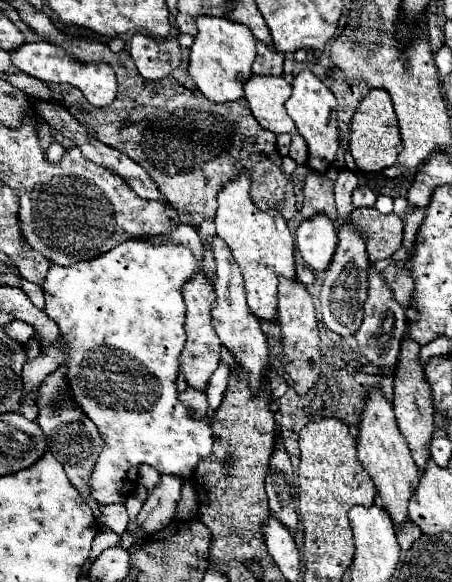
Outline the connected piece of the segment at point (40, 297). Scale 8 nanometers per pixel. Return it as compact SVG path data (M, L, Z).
M23 279L20 284L20 288L29 296L32 303L40 310L45 310L44 307L44 293L40 286Z

